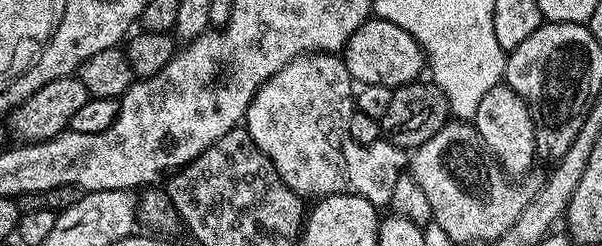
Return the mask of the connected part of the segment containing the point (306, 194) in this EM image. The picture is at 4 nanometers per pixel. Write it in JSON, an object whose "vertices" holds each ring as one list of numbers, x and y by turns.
{"vertices":[[304,53,293,59,277,75,260,87,247,108,247,134,265,151,265,155,279,172,279,177,293,192,304,199,332,197,334,193,351,193,363,197,376,207,390,206,393,186,405,172,405,153,392,141,380,139,371,145,362,145,349,135,349,119,357,112,353,96,353,82,342,56,333,53]]}

